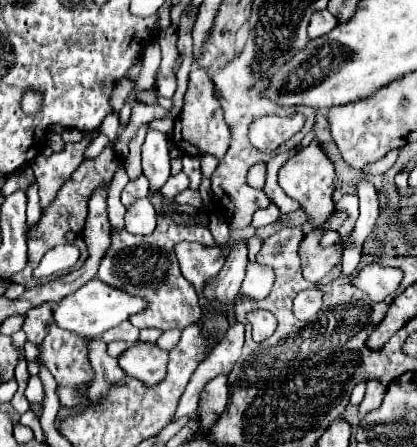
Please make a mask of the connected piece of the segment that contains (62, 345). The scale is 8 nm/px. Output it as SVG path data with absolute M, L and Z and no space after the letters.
M51 325L47 337L41 343L41 359L45 361L47 369L55 377L55 381L59 383L59 399L61 399L61 405L63 407L77 407L79 405L77 389L81 385L91 383L91 379L93 379L93 371L91 371L89 355L87 355L87 339L81 337L81 335L75 335L71 331L59 329L57 325Z

